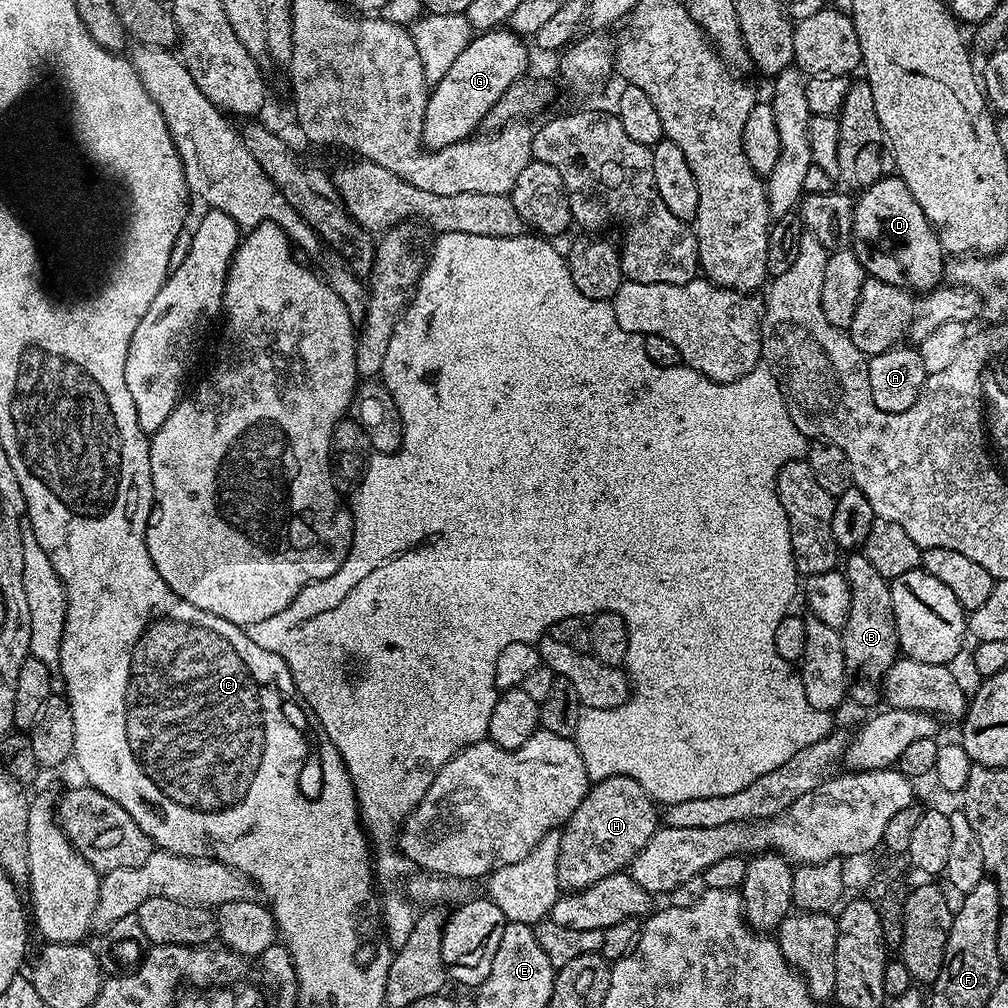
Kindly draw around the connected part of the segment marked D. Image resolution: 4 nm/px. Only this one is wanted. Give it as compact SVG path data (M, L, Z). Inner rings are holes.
M896 174L880 177L855 197L850 247L871 279L890 282L916 294L937 287L946 272L946 253L932 223L922 214L922 206L914 202L906 182Z

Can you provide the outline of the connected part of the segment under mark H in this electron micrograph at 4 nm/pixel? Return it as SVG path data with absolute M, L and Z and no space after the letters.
M615 776L614 778L606 778L605 780L597 780L588 789L588 796L578 806L578 810L574 810L574 814L563 831L560 832L560 849L558 850L558 882L561 889L568 892L579 892L582 888L594 886L594 882L602 882L602 878L610 878L610 874L625 871L631 865L633 858L642 851L646 846L646 842L655 834L658 827L658 812L656 816L657 801L649 796L646 790L642 790L642 786L634 778L626 778L625 776Z

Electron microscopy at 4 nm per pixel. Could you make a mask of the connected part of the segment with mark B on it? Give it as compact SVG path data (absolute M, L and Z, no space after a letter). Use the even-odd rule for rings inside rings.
M852 554L842 564L844 577L850 582L850 618L840 633L844 643L846 673L850 676L850 700L862 707L880 704L882 700L882 681L892 661L897 659L900 643L894 622L892 605L892 585L863 554Z

